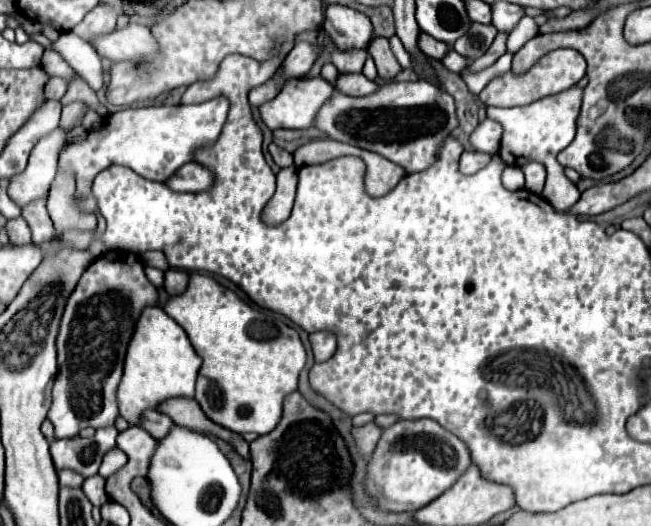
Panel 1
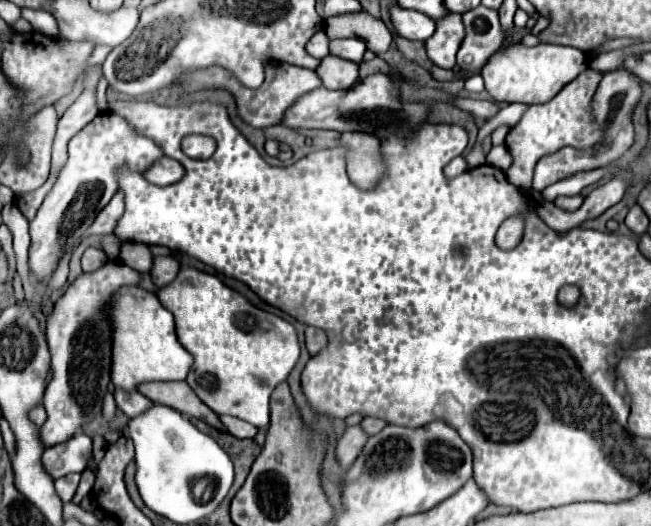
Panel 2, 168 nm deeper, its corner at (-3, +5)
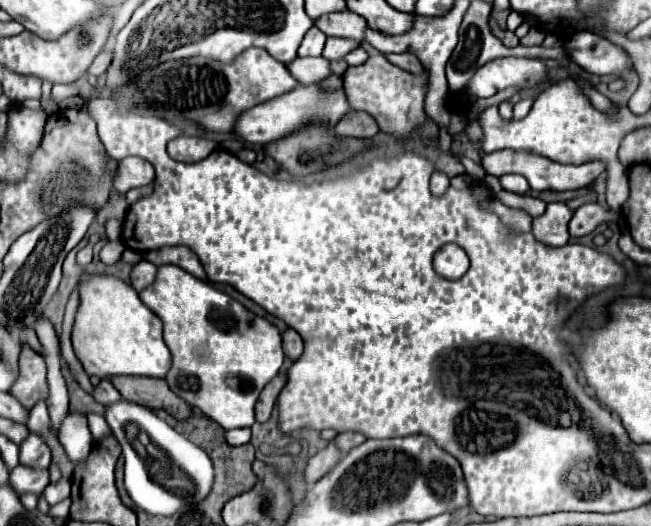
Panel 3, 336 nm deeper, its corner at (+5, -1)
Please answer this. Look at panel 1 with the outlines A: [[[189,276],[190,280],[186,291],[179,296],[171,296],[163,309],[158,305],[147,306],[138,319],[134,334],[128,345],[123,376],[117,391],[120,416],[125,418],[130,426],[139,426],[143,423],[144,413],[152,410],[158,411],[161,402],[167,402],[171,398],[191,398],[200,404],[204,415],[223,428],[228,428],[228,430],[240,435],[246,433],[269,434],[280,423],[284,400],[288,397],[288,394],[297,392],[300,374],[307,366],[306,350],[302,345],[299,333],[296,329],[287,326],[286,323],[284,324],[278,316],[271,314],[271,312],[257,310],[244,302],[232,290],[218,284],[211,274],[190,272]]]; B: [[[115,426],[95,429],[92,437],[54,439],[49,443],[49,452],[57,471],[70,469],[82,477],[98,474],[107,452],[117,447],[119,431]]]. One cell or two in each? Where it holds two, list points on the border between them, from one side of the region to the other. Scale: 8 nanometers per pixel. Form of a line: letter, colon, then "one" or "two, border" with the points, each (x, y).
A: two, border (163, 308), (185, 331), (192, 348), (202, 361), (195, 382), (195, 398)
B: one

